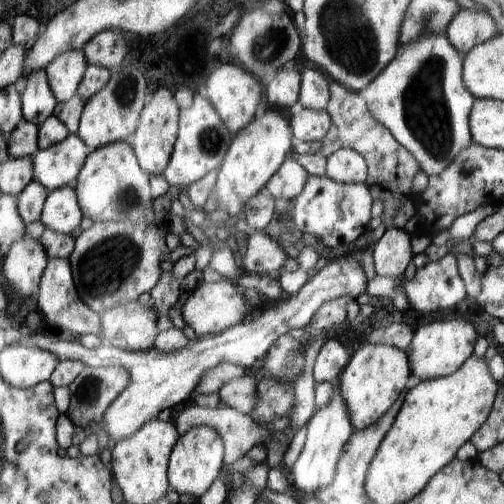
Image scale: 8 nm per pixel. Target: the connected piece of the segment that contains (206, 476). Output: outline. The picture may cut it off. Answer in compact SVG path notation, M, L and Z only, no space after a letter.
M204 425L192 429L180 439L178 446L171 456L169 476L171 485L181 495L188 494L198 500L211 490L215 482L223 474L224 468L224 439L215 429Z

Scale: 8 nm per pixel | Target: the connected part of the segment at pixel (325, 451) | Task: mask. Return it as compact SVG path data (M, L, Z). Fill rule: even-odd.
M336 377L331 383L335 388L335 394L326 408L315 412L307 422L307 440L302 452L292 469L292 485L301 494L314 495L324 487L330 487L337 475L337 464L343 456L344 444L350 440L356 431L351 424L347 411L347 405L339 392L340 377Z

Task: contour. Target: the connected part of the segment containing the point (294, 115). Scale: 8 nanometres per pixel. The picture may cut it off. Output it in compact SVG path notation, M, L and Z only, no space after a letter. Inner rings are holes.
M295 105L288 115L293 136L298 142L321 142L332 126L331 115L325 110L317 111L306 106Z

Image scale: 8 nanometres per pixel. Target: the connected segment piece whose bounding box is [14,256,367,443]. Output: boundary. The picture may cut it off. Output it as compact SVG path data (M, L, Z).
M340 256L334 260L322 262L317 274L308 279L297 294L284 295L279 302L268 303L265 306L266 312L246 322L236 324L234 328L222 334L197 338L190 347L179 351L164 352L156 348L125 351L110 344L91 349L84 346L78 339L70 341L62 337L59 342L54 342L50 340L50 336L44 336L44 334L27 336L32 333L26 330L14 344L29 345L54 353L61 361L72 359L93 367L126 367L132 375L131 386L107 410L104 420L108 436L119 443L136 436L148 423L156 420L158 414L162 414L166 408L180 409L185 404L189 404L190 398L194 398L197 394L203 376L211 368L225 362L250 368L255 360L267 356L271 344L279 336L288 334L293 328L308 327L314 314L324 303L338 297L352 297L354 300L366 290L367 279L356 256Z

